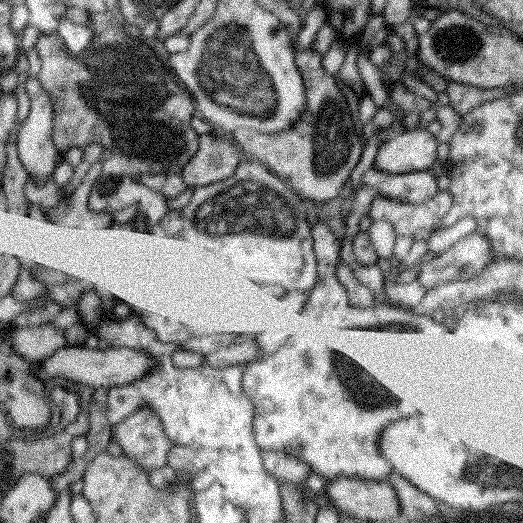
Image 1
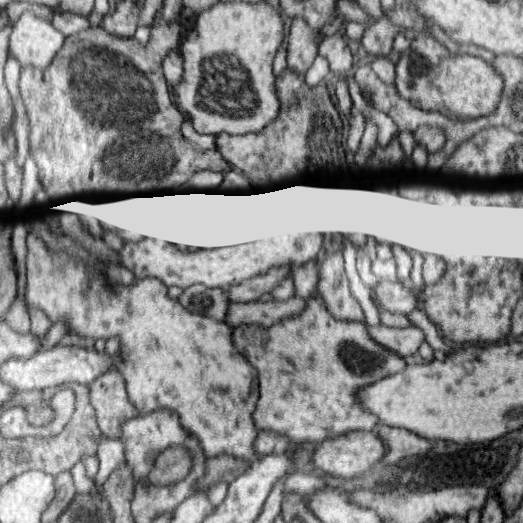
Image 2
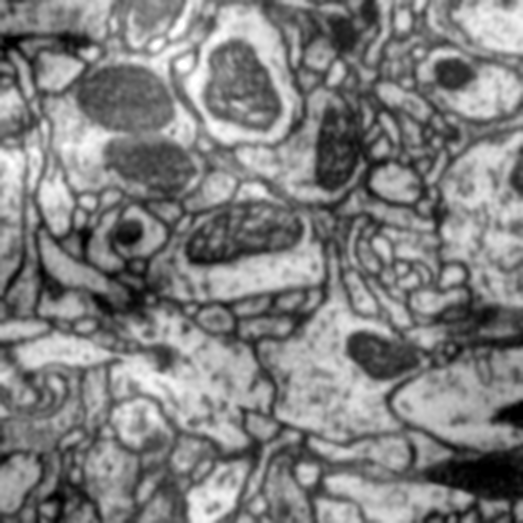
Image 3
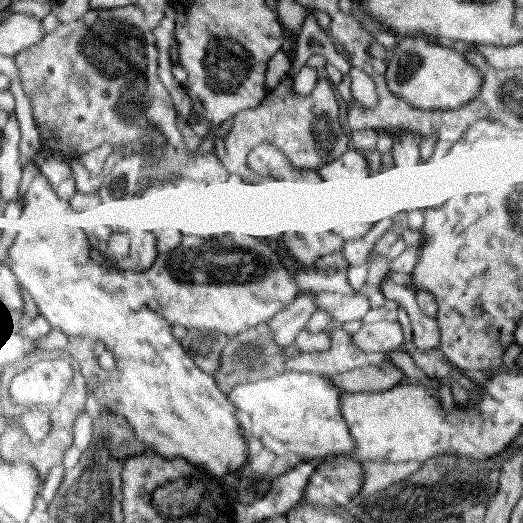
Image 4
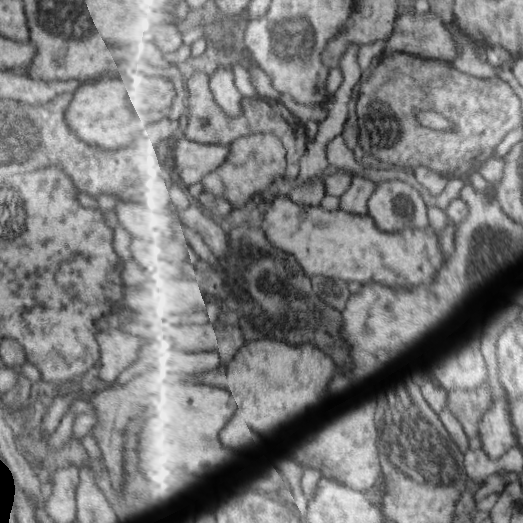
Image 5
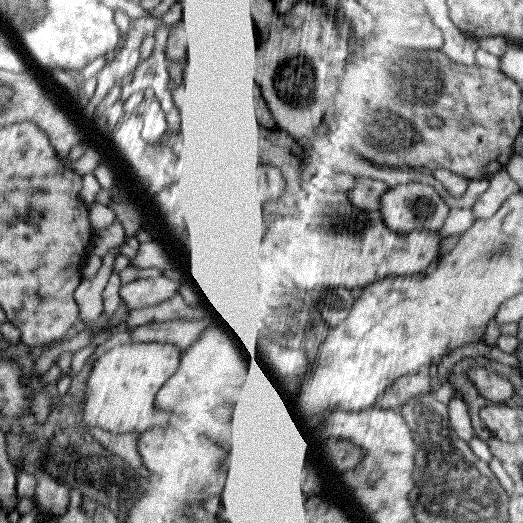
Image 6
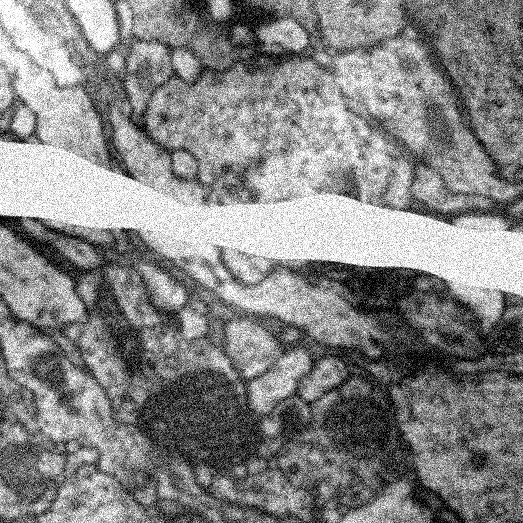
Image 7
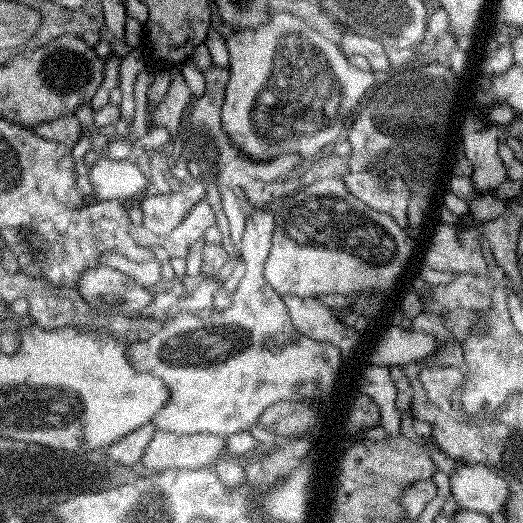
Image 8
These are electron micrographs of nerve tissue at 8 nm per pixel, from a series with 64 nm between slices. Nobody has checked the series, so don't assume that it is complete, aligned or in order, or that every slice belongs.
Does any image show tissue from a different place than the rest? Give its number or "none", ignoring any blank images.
7

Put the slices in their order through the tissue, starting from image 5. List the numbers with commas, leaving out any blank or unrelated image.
5, 6, 4, 2, 3, 1, 8

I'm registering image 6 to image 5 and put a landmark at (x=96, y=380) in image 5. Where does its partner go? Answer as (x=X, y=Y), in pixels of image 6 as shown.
(x=74, y=334)

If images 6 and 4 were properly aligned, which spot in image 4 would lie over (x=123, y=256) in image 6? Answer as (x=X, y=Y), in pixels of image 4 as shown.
(x=390, y=301)

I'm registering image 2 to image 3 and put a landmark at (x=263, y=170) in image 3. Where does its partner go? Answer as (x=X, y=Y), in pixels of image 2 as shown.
(x=247, y=166)

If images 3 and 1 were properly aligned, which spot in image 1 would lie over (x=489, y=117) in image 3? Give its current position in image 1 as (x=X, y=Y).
(x=493, y=82)

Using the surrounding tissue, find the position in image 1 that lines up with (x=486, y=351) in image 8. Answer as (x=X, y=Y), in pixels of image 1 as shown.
(x=28, y=365)

